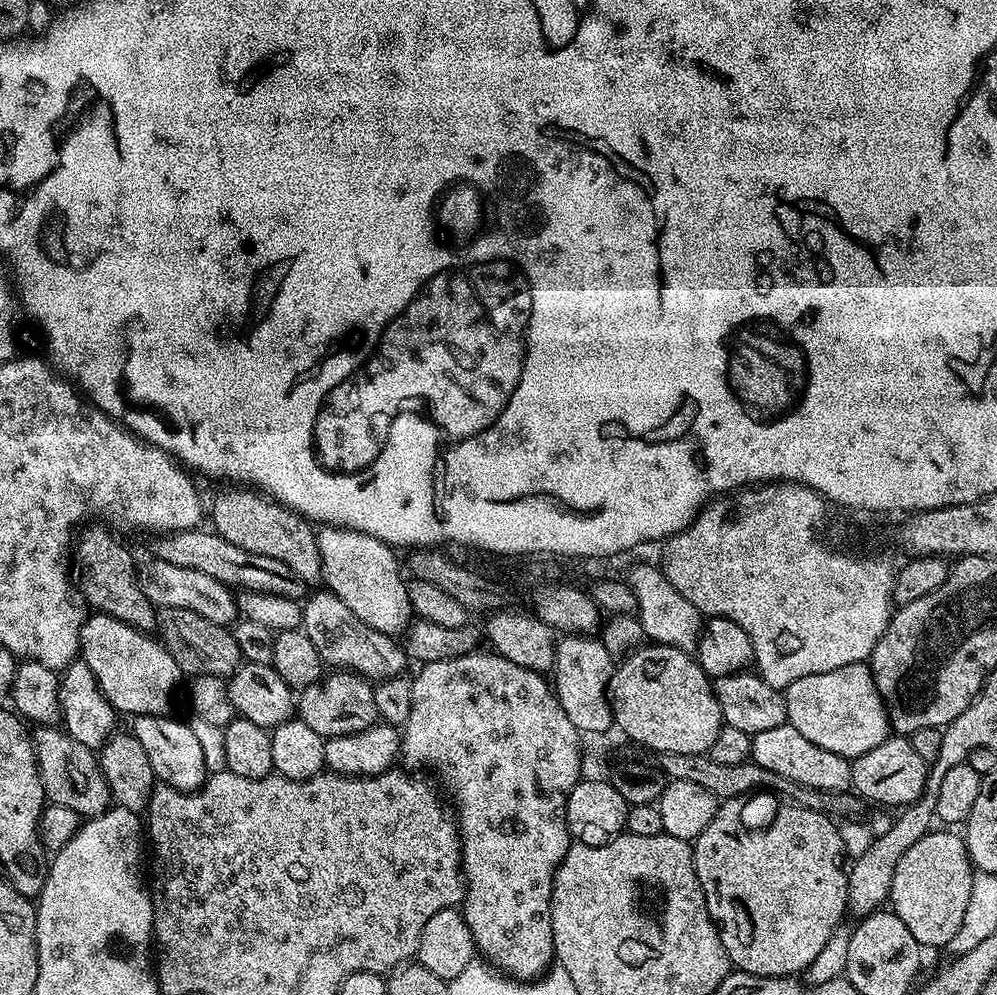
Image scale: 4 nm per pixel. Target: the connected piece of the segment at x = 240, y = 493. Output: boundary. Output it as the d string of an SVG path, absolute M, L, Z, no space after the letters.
M251 487L225 488L228 489L218 493L216 501L210 504L211 527L219 536L226 538L226 542L234 542L234 546L250 554L266 554L268 558L286 562L286 566L290 566L290 570L294 570L294 574L298 574L306 586L316 586L323 581L322 555L319 554L316 541L317 529L305 517Z

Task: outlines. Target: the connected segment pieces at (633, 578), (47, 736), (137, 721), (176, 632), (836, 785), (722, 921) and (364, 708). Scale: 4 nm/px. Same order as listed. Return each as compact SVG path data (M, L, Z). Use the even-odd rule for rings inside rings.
M636 564L632 573L626 576L626 583L634 590L636 599L635 613L640 617L642 630L651 643L674 646L689 654L697 651L702 635L702 617L694 606L694 602L686 602L674 586L670 586L663 571L652 564Z
M56 726L35 729L36 761L44 786L45 797L58 806L70 806L82 818L100 816L113 803L112 791L100 769L97 753L74 742L74 738Z
M165 714L162 716L138 716L131 722L130 731L133 736L138 738L138 742L142 742L142 750L146 750L146 754L150 758L150 766L154 770L157 781L169 784L178 789L179 792L194 792L203 786L205 780L210 775L210 767L208 768L208 760L204 757L204 744L200 741L200 736L188 724L183 724L180 720L175 720L175 715Z
M166 607L157 613L157 627L162 630L162 642L186 676L229 677L243 661L242 652L233 631L225 625L210 622L182 607Z
M785 722L782 726L774 726L774 730L762 730L752 736L751 763L762 766L774 774L782 774L782 778L790 778L807 788L817 788L823 792L848 792L852 788L852 766L849 761L838 754L830 754L830 750L822 750L822 746L814 746L810 738L802 738L794 726Z
M739 796L723 801L717 807L714 818L710 818L710 826L706 826L706 830L702 830L702 834L695 840L692 857L698 874L698 882L704 891L708 913L711 914L713 922L720 932L720 941L733 969L749 972L755 976L795 977L807 970L814 962L814 958L818 958L822 946L826 946L826 942L830 942L830 938L841 927L840 919L848 912L848 874L844 843L840 837L837 821L831 815L815 812L809 808L801 808L799 804L791 802L784 802L784 805L769 818L768 824L756 824L751 828L748 825L748 802L750 802L748 796Z
M332 670L320 677L318 682L302 689L298 696L298 719L306 722L314 734L322 737L345 736L361 732L377 723L373 681L359 676L357 672Z

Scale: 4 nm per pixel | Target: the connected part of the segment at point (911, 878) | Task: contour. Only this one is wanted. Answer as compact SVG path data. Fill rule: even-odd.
M956 830L940 831L944 832L927 832L914 842L914 846L910 846L910 850L906 850L906 854L902 854L902 862L898 862L898 870L894 870L890 897L891 911L902 918L906 930L914 934L924 950L943 949L950 938L958 934L958 926L962 926L962 918L966 914L974 871L963 835Z

